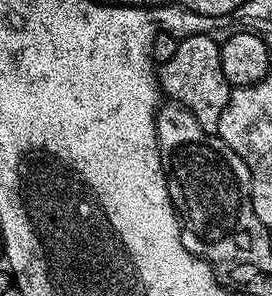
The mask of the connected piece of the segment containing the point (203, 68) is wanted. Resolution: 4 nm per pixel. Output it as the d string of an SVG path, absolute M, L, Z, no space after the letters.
M191 36L180 39L177 50L169 62L158 65L157 84L168 101L185 106L201 130L215 134L219 131L219 119L231 97L231 83L221 70L220 43L207 36Z

